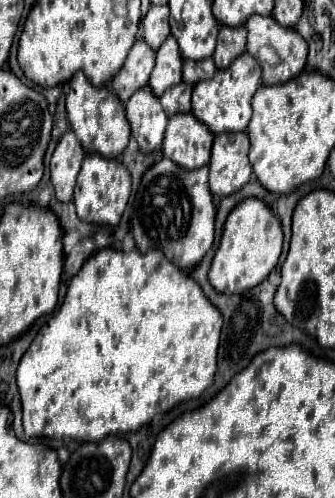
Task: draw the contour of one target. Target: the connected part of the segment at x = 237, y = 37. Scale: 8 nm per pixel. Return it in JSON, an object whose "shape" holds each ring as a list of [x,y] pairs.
{"shape":[[[222,25],[216,51],[212,55],[216,67],[226,69],[226,65],[230,65],[230,61],[234,61],[234,57],[242,55],[244,51],[246,51],[246,29],[242,25],[240,27]]]}

